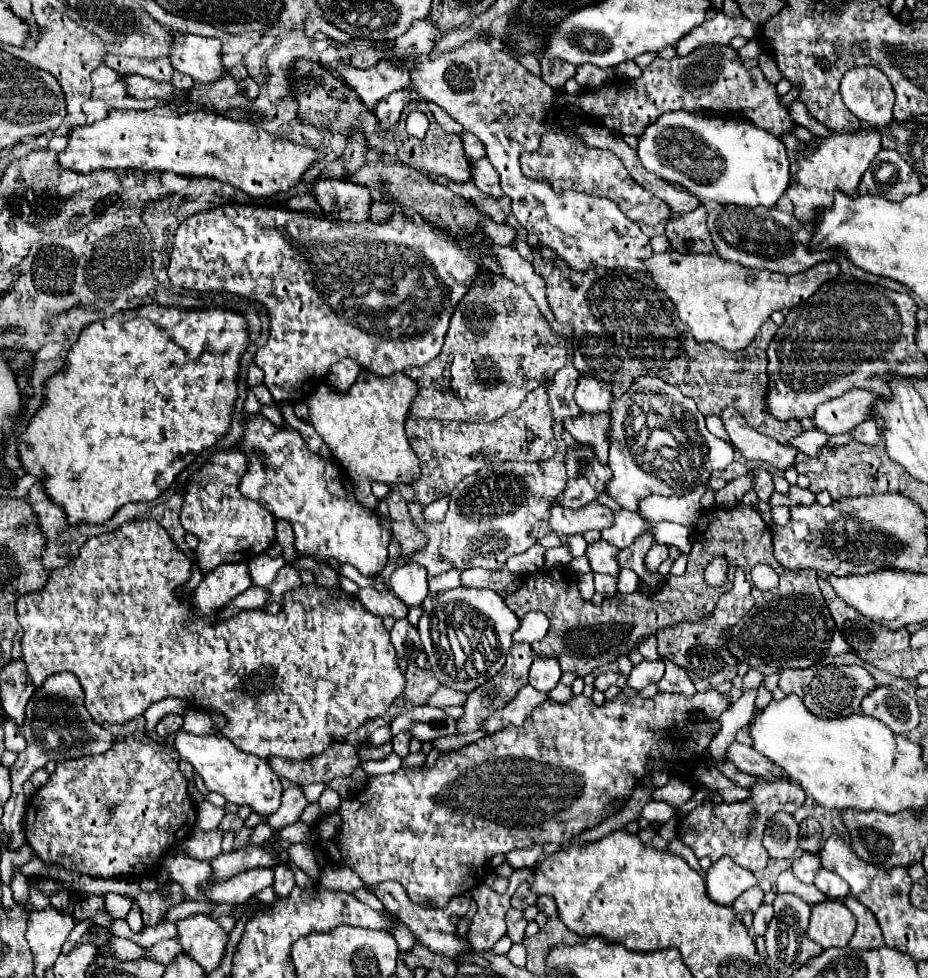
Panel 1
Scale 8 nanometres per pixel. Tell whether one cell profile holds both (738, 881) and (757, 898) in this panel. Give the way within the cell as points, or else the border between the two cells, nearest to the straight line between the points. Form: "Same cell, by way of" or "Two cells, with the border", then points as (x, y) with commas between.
Two cells, with the border (732, 906), (733, 903), (745, 891), (747, 891), (747, 889), (753, 888), (754, 886), (758, 886)

